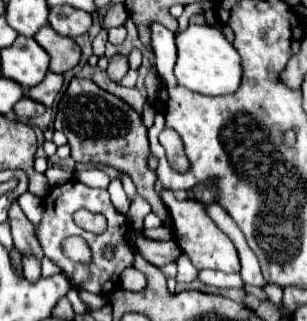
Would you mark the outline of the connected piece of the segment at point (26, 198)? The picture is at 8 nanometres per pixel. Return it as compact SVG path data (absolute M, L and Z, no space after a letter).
M25 192L17 198L17 202L19 202L23 214L27 216L27 220L37 228L37 224L41 222L41 216L43 216L43 200L33 196L31 192Z

